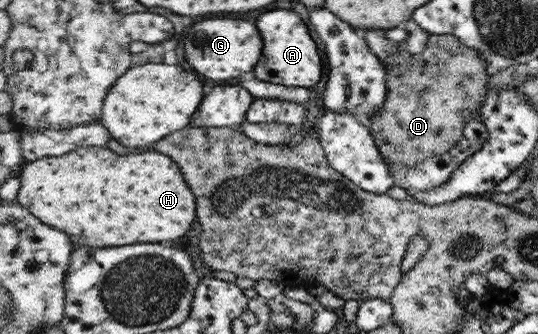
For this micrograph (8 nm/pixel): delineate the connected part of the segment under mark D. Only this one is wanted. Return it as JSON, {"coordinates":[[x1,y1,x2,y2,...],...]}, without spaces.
{"coordinates":[[431,35,427,41,426,49,423,52,412,55,412,64,410,66,401,66,396,64,394,68,387,70,388,79,388,98,384,104,380,107,380,111,374,114,369,120,366,121,370,128,371,136,374,138,375,144,378,146,379,152,388,162,392,164,402,164,403,167,415,167,420,162,439,156,440,154,447,153,455,146,460,138,464,136,465,125,469,120,473,119,473,116,480,112,480,108,484,105,484,100,487,97,489,91,489,79,490,74,488,70,488,62,480,54,480,51,473,47,465,46,459,39,452,35]]}

